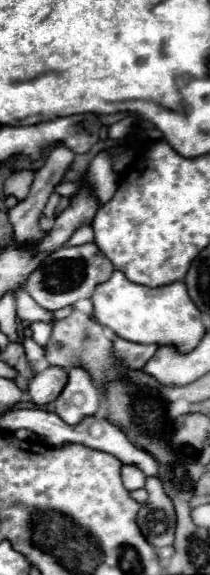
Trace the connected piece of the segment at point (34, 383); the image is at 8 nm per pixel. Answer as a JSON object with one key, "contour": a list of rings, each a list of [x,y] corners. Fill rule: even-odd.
{"contour":[[[50,366],[50,368],[34,374],[28,384],[30,402],[34,402],[36,406],[44,406],[44,404],[56,400],[56,396],[62,392],[64,384],[66,384],[66,370],[64,368]]]}

